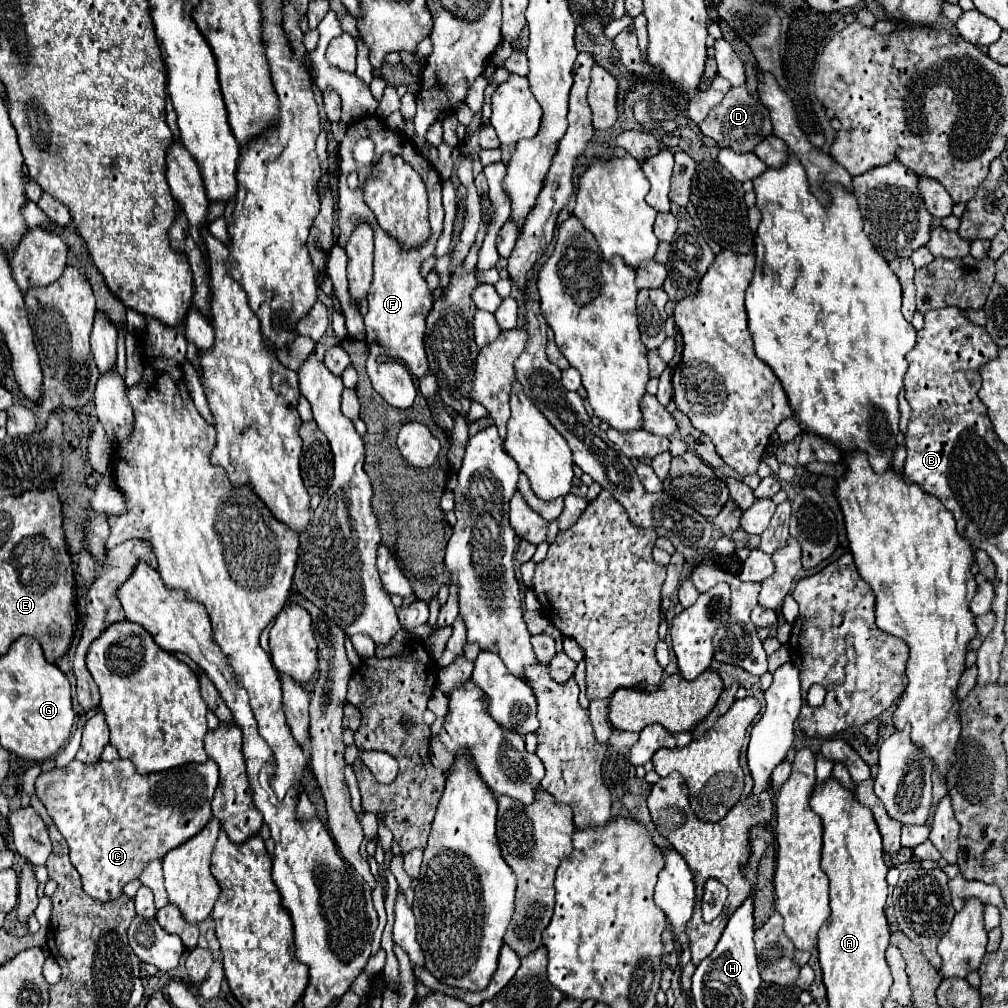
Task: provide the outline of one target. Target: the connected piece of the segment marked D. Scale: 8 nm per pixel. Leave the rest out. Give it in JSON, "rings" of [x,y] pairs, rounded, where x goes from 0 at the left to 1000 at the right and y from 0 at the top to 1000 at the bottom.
{"rings":[[[739,83],[727,85],[719,93],[715,103],[711,103],[711,107],[707,107],[707,111],[703,111],[703,115],[693,123],[693,129],[697,135],[707,137],[713,143],[713,147],[725,147],[731,151],[745,151],[751,145],[751,139],[757,139],[763,133],[767,133],[761,107],[741,91]]]}

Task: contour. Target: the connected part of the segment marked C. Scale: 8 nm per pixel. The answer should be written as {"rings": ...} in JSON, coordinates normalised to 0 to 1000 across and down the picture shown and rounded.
{"rings":[[[209,752],[203,758],[184,758],[146,770],[138,770],[130,754],[100,754],[94,758],[80,758],[78,754],[72,754],[64,762],[41,766],[35,774],[35,788],[47,802],[47,808],[51,810],[57,823],[63,827],[68,839],[70,855],[80,867],[82,883],[88,889],[106,895],[118,891],[122,879],[128,873],[138,871],[146,855],[162,851],[168,843],[186,835],[203,821],[203,817],[209,813],[209,792],[213,788],[215,774],[217,762]]]}

